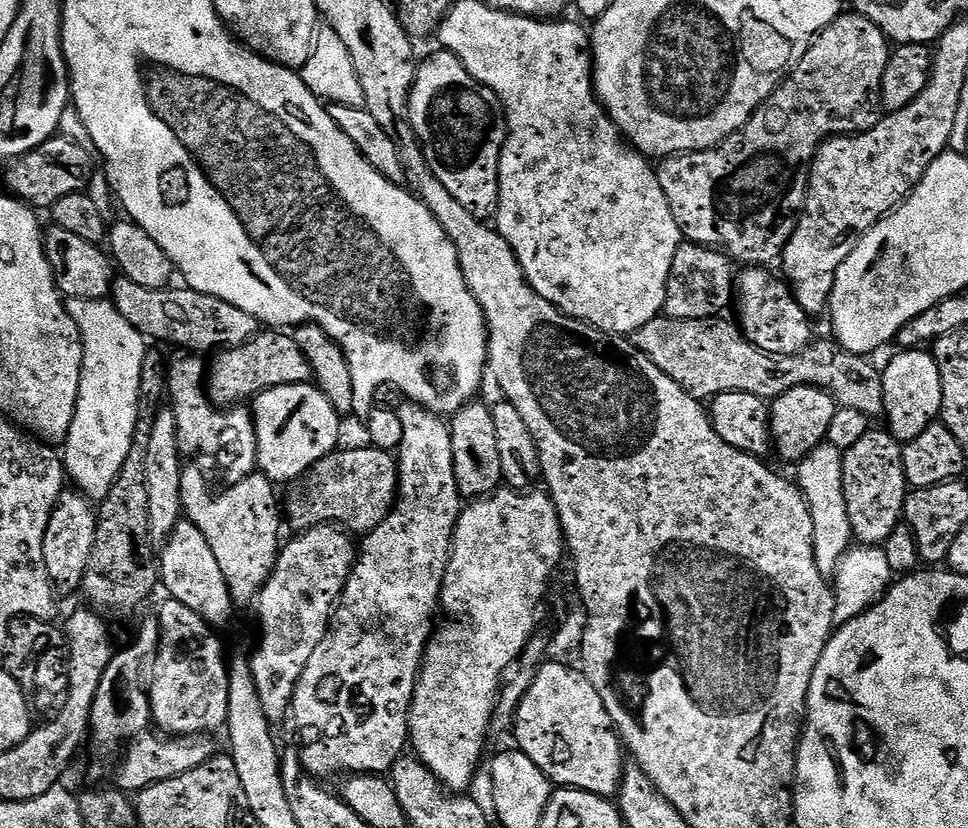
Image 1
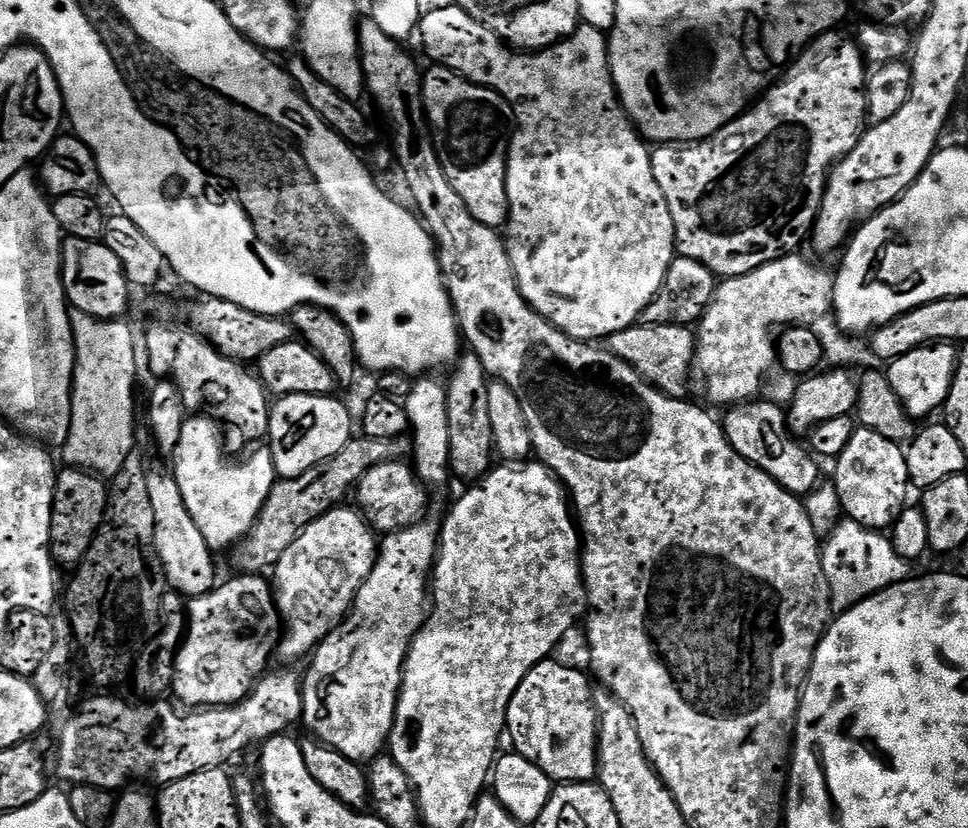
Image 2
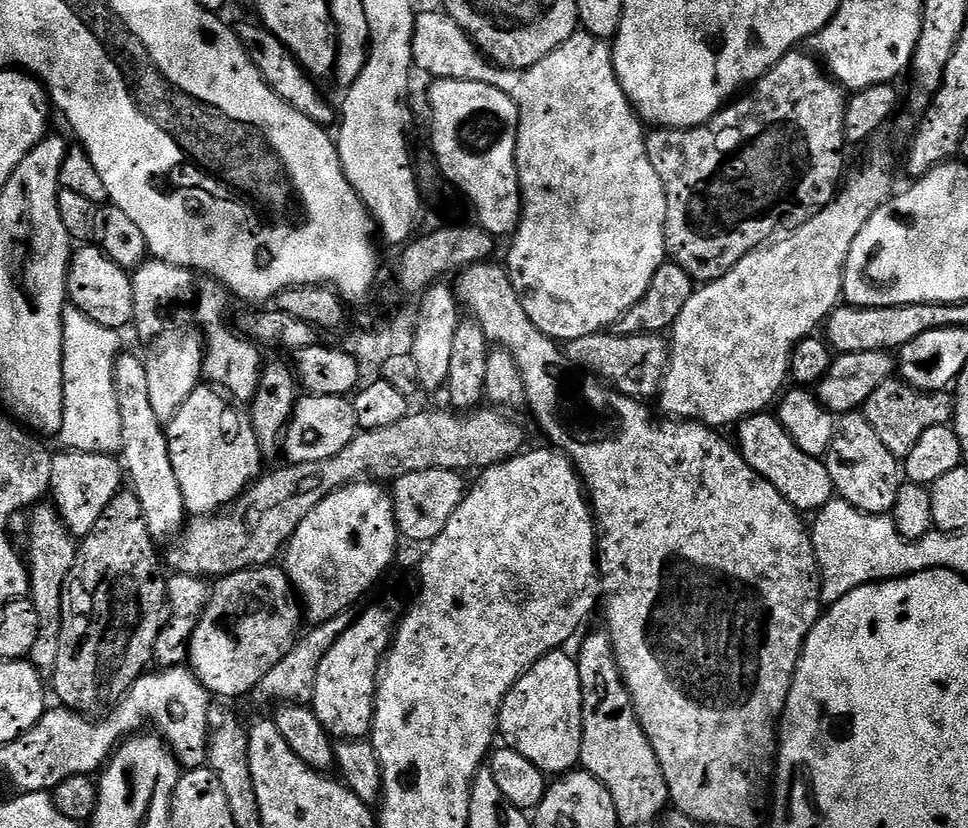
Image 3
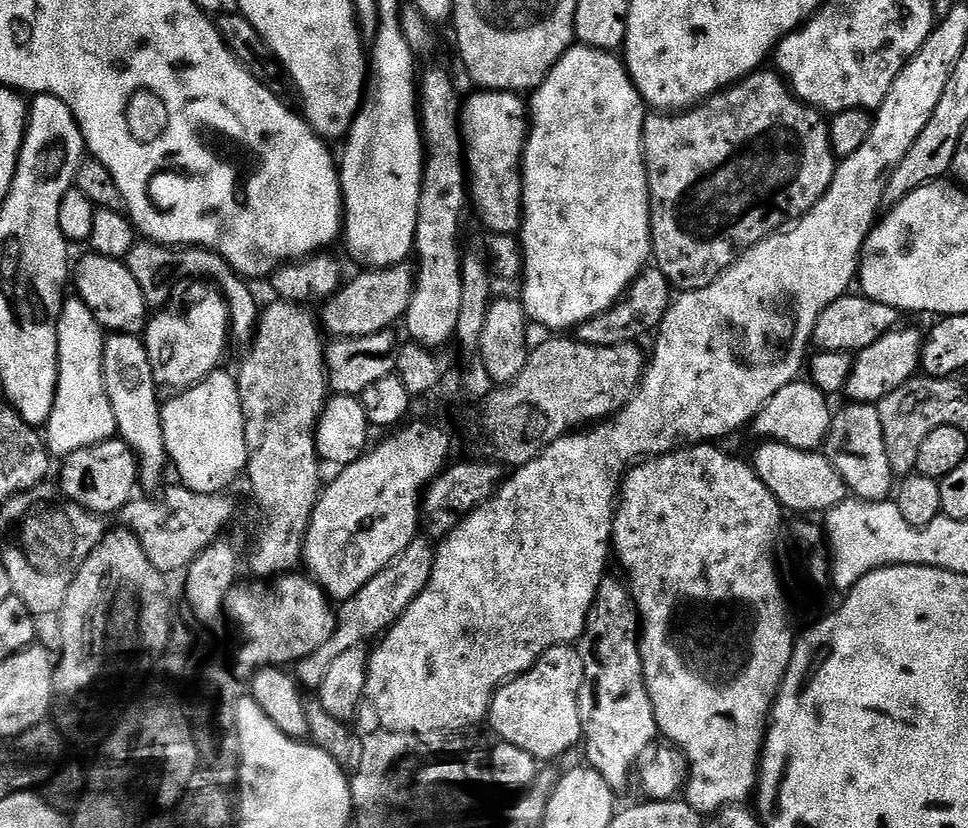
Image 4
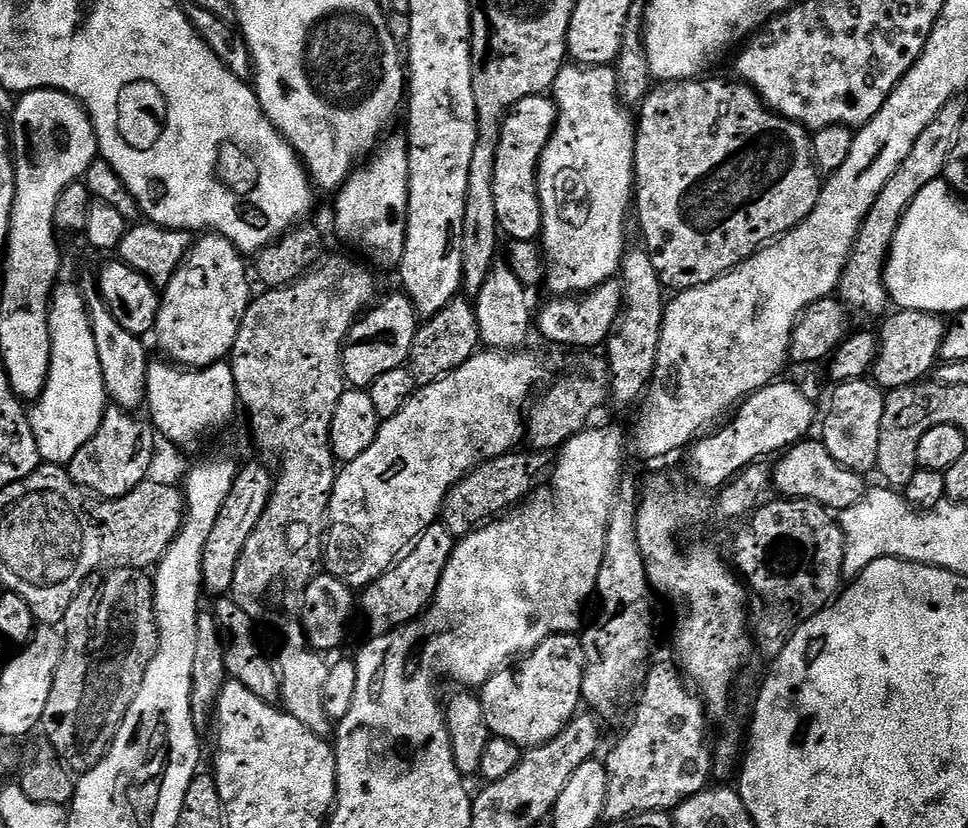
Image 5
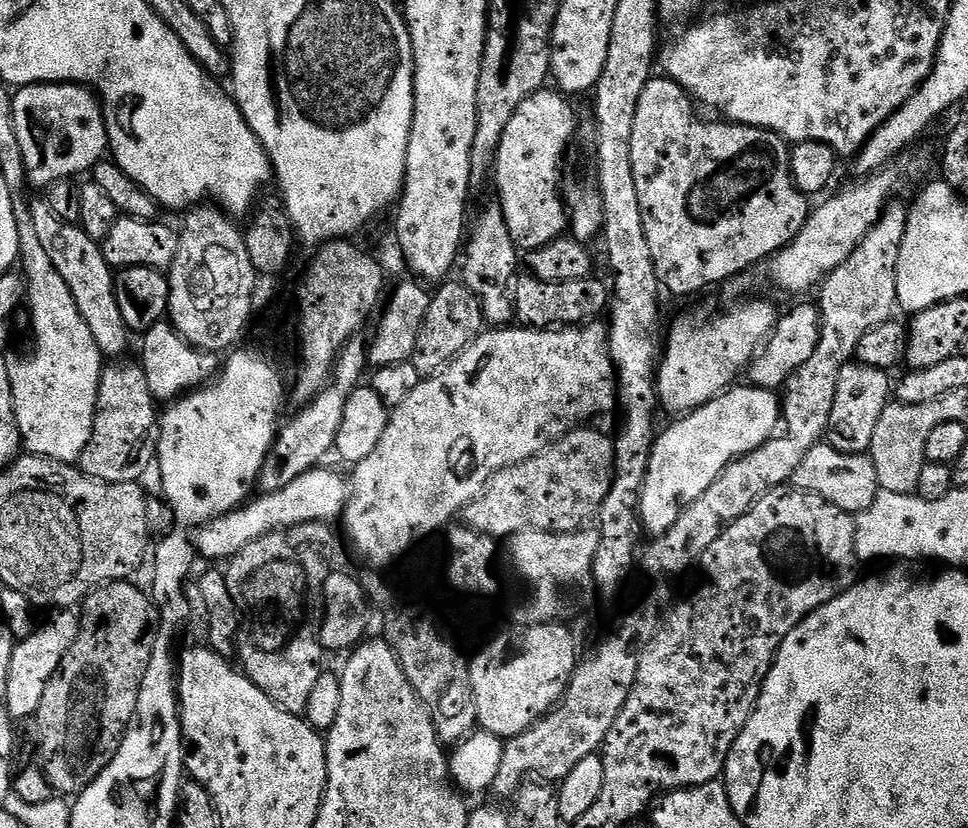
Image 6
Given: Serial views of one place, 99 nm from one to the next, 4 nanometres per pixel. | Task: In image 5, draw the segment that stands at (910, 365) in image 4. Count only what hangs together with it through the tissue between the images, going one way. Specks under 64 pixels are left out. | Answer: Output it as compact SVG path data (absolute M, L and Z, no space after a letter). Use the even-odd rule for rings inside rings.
M902 308L883 317L884 325L878 328L880 349L872 363L871 379L885 390L921 383L924 376L937 367L948 324L935 312ZM893 315L893 316L892 316Z

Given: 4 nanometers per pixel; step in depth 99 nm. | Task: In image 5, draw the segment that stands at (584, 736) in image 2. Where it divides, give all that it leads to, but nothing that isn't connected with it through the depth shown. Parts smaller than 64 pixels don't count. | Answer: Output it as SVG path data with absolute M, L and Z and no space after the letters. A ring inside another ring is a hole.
M565 634L546 638L546 642L539 644L533 652L527 653L519 663L512 667L501 668L479 689L482 714L486 714L486 726L492 731L495 739L514 742L521 750L537 748L550 742L550 738L562 734L562 730L578 714L579 708L576 707L581 707L580 691L584 677L584 647L580 644L580 636Z

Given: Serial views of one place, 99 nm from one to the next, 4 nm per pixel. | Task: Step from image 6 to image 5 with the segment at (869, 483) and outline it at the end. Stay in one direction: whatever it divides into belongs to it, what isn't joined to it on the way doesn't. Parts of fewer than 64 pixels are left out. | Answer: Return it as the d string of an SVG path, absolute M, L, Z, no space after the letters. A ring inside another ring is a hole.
M805 438L799 444L792 445L779 457L780 460L770 472L770 480L779 495L794 500L813 500L829 510L843 510L854 506L865 494L865 477L859 472L851 472L842 467L826 450L819 440Z

